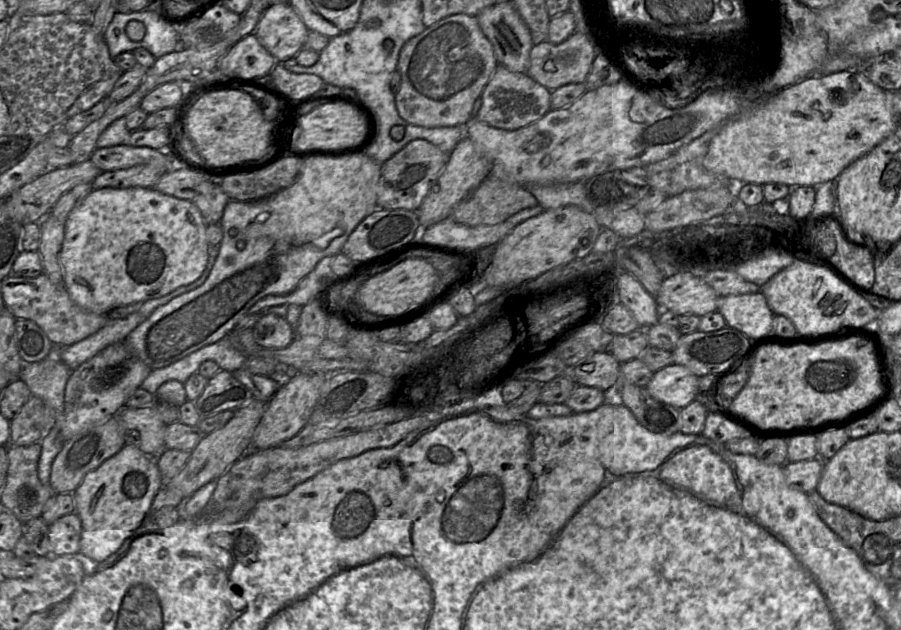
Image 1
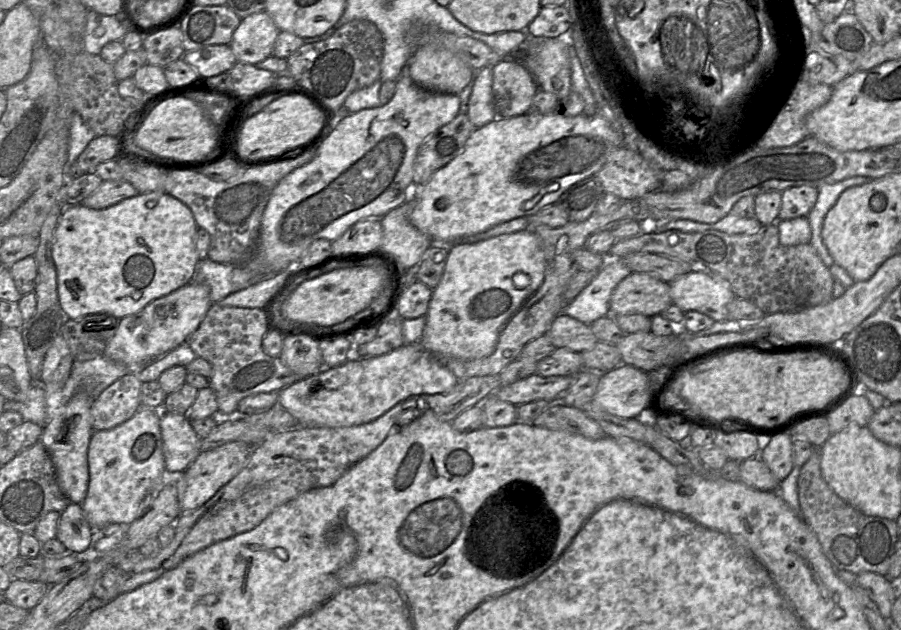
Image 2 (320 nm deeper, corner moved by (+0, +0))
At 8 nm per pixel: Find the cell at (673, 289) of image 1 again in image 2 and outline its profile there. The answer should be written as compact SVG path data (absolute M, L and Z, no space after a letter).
M631 273L613 290L609 315L659 315L672 303L669 283L645 273Z

